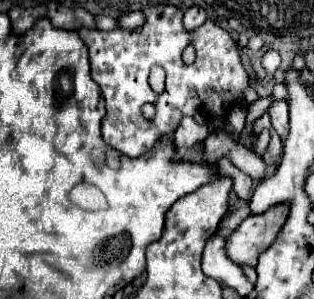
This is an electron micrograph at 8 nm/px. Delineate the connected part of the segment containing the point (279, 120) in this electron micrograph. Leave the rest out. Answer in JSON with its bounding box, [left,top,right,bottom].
[269,101,289,139]

